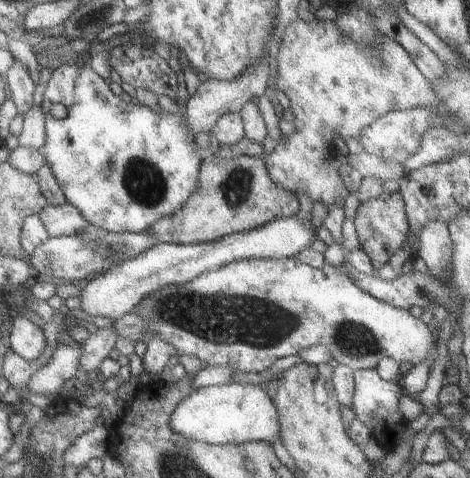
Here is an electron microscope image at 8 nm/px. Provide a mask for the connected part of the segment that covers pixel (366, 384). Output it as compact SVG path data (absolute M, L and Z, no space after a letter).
M375 369L355 370L352 373L354 383L350 409L370 431L370 438L376 441L386 451L392 449L401 432L405 419L397 410L398 398L402 396L402 390L397 381L383 381L376 374Z

